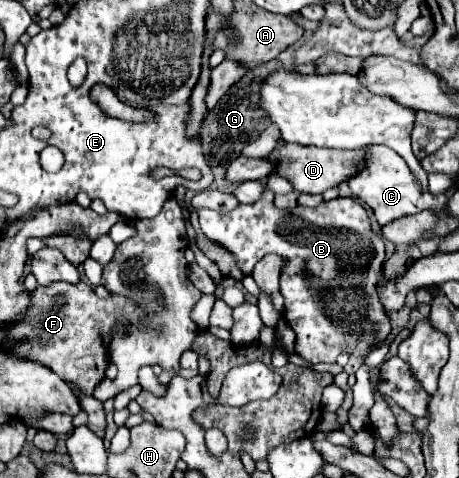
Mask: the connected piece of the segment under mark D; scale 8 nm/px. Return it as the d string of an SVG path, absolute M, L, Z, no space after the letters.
M278 144L278 150L268 158L286 158L286 166L278 166L278 174L294 184L294 190L308 194L324 194L328 188L350 180L366 166L366 150L318 150L312 146L286 146Z

